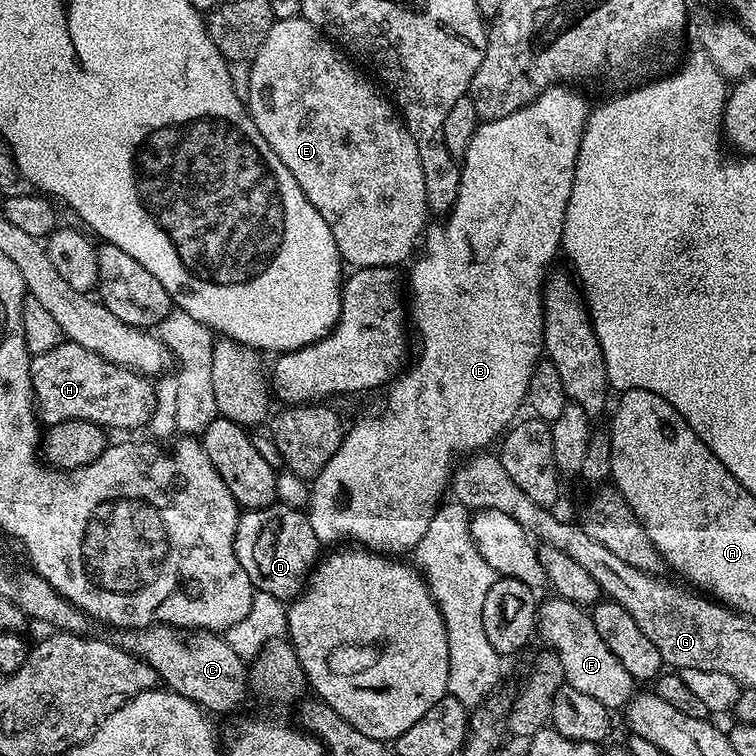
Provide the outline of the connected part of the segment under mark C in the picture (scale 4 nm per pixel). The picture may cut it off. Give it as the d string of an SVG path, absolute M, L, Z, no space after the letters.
M149 626L135 630L120 630L115 633L115 643L121 650L144 660L158 674L163 685L179 696L190 698L198 707L203 708L205 713L232 712L248 696L248 684L250 688L249 665L239 657L227 644L225 637L220 634L192 634L187 640L187 635L181 634L171 626Z

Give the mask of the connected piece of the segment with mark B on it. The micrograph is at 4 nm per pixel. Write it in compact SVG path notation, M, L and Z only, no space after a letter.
M568 86L548 88L531 104L514 110L514 114L506 114L506 118L483 121L476 129L474 138L470 138L470 150L466 150L460 164L460 185L456 201L445 219L448 221L438 225L437 228L427 229L422 240L424 256L417 255L411 261L412 273L406 276L406 288L410 293L410 320L411 323L413 320L420 327L420 357L416 361L413 359L400 375L387 385L383 393L384 401L373 412L358 417L356 425L353 428L351 425L345 431L344 441L338 446L334 458L330 458L330 462L322 466L316 479L311 481L307 509L308 521L310 526L314 526L314 534L318 534L321 545L336 546L341 542L351 542L370 552L387 554L393 558L404 554L400 552L411 553L418 546L418 542L422 542L422 534L426 534L426 526L430 526L430 518L434 518L437 508L449 491L454 471L452 459L459 452L468 454L473 450L484 450L489 447L488 443L491 440L499 441L517 419L516 411L520 407L522 409L525 407L530 378L544 352L544 282L549 275L548 267L551 266L552 259L555 258L556 252L558 256L562 248L564 215L566 206L570 202L578 150L590 113L587 98L580 92L571 92L570 89L571 87Z

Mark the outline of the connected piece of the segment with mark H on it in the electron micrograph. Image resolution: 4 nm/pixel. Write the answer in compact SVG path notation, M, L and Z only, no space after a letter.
M65 342L54 346L54 350L46 350L46 354L32 356L32 399L37 417L48 426L67 420L85 420L99 424L105 430L144 428L154 410L155 392L149 377L107 361L94 350L74 343Z

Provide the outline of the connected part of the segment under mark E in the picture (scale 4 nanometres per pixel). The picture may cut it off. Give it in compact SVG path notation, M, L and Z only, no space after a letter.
M303 16L276 20L270 26L270 34L266 34L266 42L262 42L262 50L258 50L256 57L250 61L252 68L246 107L252 116L254 126L258 126L262 138L266 138L270 150L274 150L282 166L286 166L286 170L294 174L298 186L302 186L302 194L306 194L314 210L318 210L318 214L326 218L326 226L330 226L330 234L334 234L334 242L340 251L341 261L345 265L352 264L348 266L353 269L369 268L370 266L382 266L383 268L400 266L404 259L407 261L417 251L418 241L425 235L426 225L429 223L427 220L430 219L426 182L422 178L422 162L418 162L418 146L414 146L414 138L410 138L410 130L398 115L393 101L371 79L368 81L366 77L359 76L347 62L349 63L338 51L337 45Z

